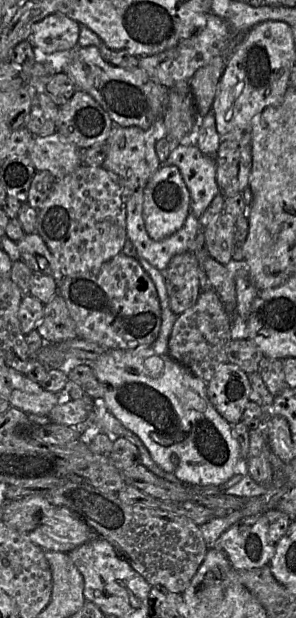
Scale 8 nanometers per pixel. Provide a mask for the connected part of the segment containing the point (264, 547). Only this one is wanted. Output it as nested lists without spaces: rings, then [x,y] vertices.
[[[261,512],[230,526],[219,537],[218,547],[233,568],[241,571],[267,566],[275,554],[276,544],[269,537],[268,520]]]

